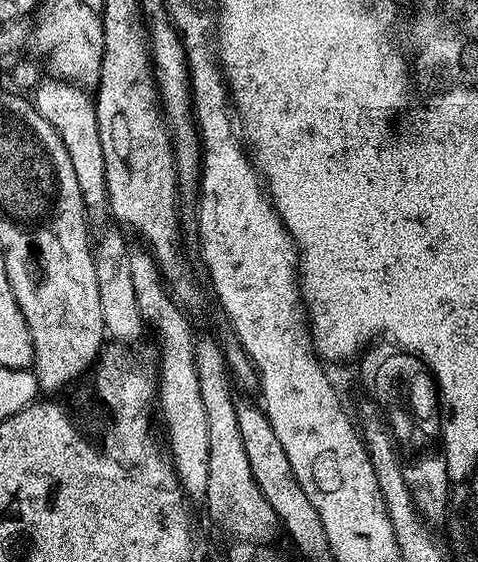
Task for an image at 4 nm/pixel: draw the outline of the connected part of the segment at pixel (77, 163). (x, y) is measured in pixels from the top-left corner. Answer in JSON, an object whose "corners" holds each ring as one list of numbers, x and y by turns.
{"corners":[[47,78,35,86,31,101,39,114,58,130,64,147,67,148,67,154,71,157,72,168,75,169,86,211,90,215,101,212,103,214,108,203,109,176,107,176,105,150,101,140,101,121,97,117,94,99,86,89,76,83]]}

